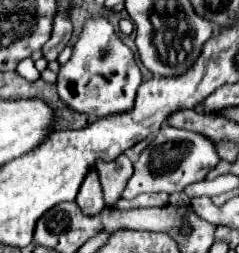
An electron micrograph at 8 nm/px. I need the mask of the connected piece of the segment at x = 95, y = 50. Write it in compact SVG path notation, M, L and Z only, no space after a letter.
M94 18L84 24L84 30L74 46L72 58L58 72L58 96L74 112L88 114L92 120L130 112L136 90L142 84L142 74L134 62L132 50L120 40L118 32L106 18Z

